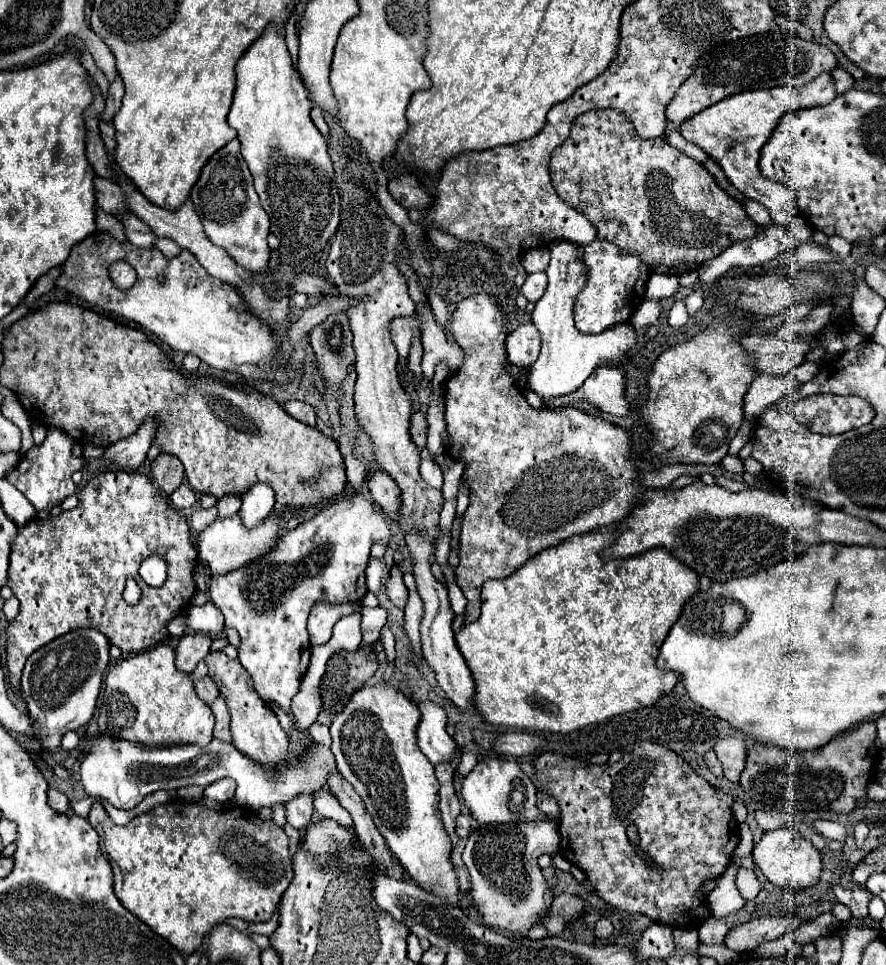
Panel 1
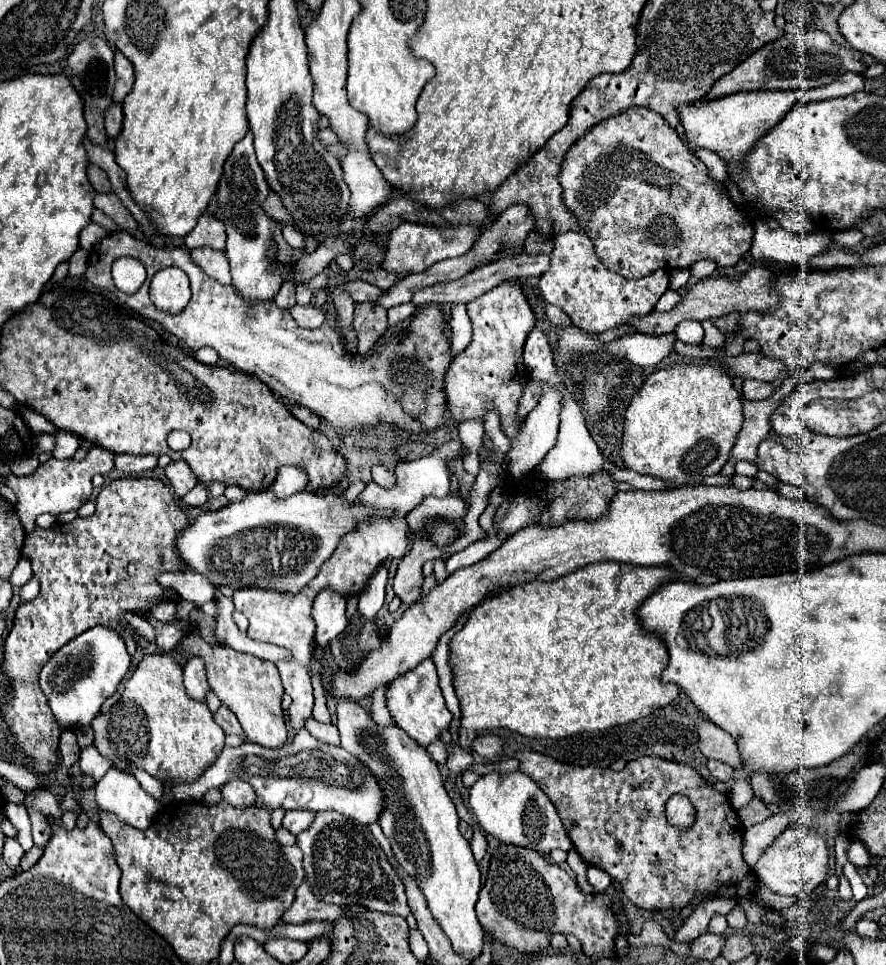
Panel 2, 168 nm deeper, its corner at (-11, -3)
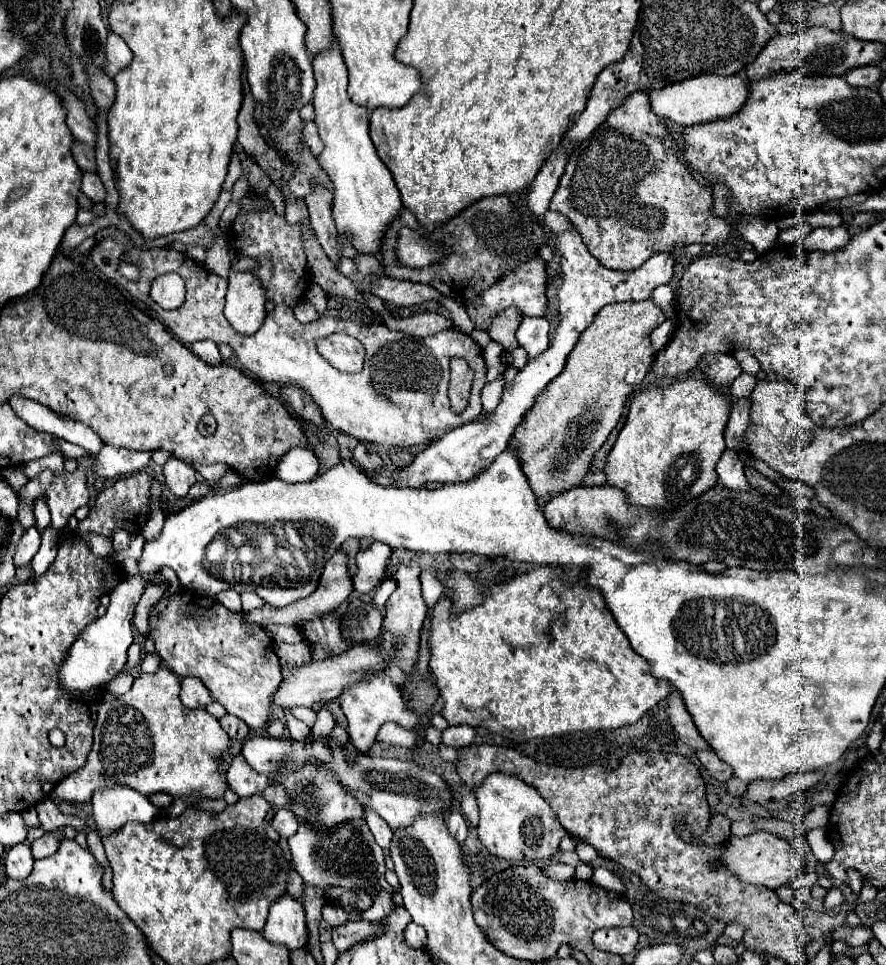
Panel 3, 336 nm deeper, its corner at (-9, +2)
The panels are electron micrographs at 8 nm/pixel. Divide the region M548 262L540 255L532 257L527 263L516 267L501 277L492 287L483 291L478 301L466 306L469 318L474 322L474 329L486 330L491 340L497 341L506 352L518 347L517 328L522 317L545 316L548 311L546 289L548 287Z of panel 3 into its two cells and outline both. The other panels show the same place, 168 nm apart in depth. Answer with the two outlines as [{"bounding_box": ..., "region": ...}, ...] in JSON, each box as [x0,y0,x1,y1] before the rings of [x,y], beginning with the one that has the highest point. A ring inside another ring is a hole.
[{"bounding_box":[466,255,548,330],"region":[[[540,255],[532,257],[527,263],[516,267],[501,277],[492,287],[483,291],[478,301],[466,306],[469,318],[474,322],[474,329],[487,330],[492,317],[504,311],[506,307],[517,307],[522,317],[545,316],[548,311],[546,289],[548,287],[548,262],[543,261]]]},{"bounding_box":[486,306,522,352],"region":[[[514,306],[506,307],[496,317],[492,317],[486,332],[491,340],[497,341],[504,347],[506,352],[512,352],[513,349],[518,347],[516,332],[521,320],[522,316],[519,308]]]}]

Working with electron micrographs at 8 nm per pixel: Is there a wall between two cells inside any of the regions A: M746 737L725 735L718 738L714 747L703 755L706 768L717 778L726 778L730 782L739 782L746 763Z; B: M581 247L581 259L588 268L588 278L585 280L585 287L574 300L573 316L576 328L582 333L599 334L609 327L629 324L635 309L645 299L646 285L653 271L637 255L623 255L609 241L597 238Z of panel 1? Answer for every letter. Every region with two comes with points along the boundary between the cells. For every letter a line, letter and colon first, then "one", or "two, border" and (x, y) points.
A: two, border (711, 749), (720, 763), (721, 770), (725, 776)
B: one

